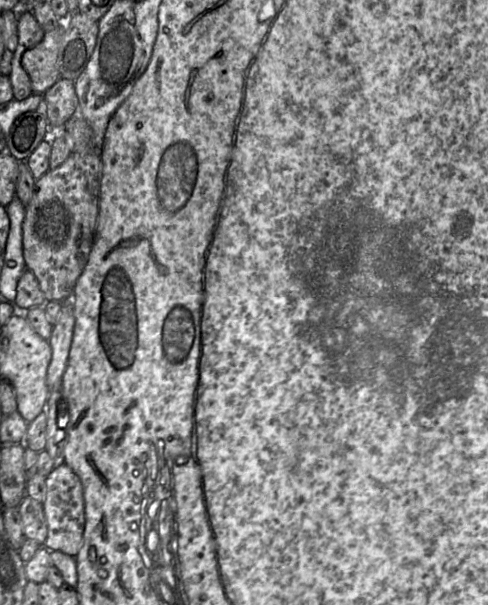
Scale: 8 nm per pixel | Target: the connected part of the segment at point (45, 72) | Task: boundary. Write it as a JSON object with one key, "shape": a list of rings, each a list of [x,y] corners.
{"shape":[[[63,23],[60,28],[45,32],[44,37],[32,49],[26,50],[22,56],[22,66],[30,77],[32,93],[44,94],[60,78],[58,68],[58,49],[63,34]]]}

